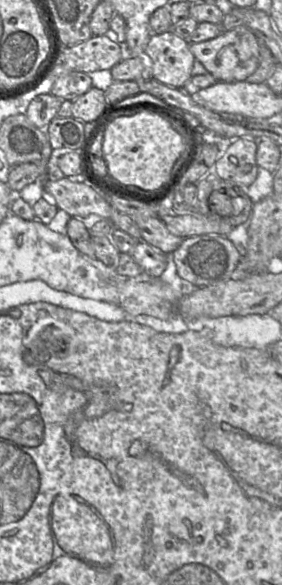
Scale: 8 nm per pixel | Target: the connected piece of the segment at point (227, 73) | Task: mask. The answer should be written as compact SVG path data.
M241 25L229 31L222 31L216 38L200 43L190 43L194 57L213 75L217 81L246 81L258 68L260 62L260 40L248 27Z

